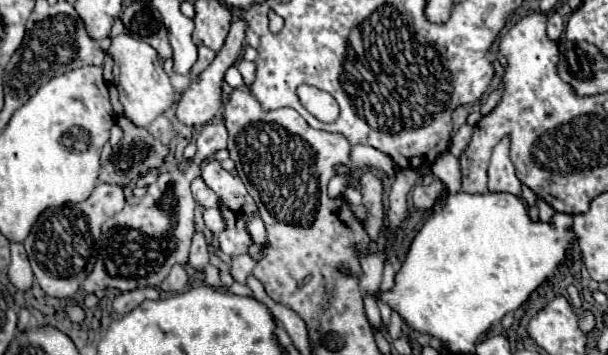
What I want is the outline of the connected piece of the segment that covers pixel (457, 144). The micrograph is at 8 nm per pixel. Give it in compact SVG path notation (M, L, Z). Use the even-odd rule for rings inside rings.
M463 123L461 127L459 127L459 131L453 135L453 139L451 139L451 145L449 145L449 151L455 155L455 157L459 157L461 153L463 153L463 149L469 145L469 141L471 141L471 135L473 135L473 125L467 125L467 123Z

